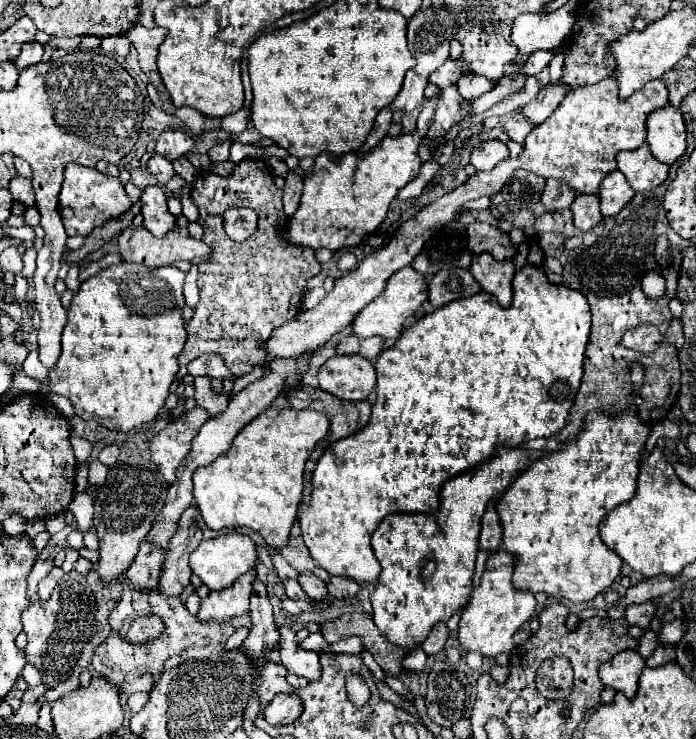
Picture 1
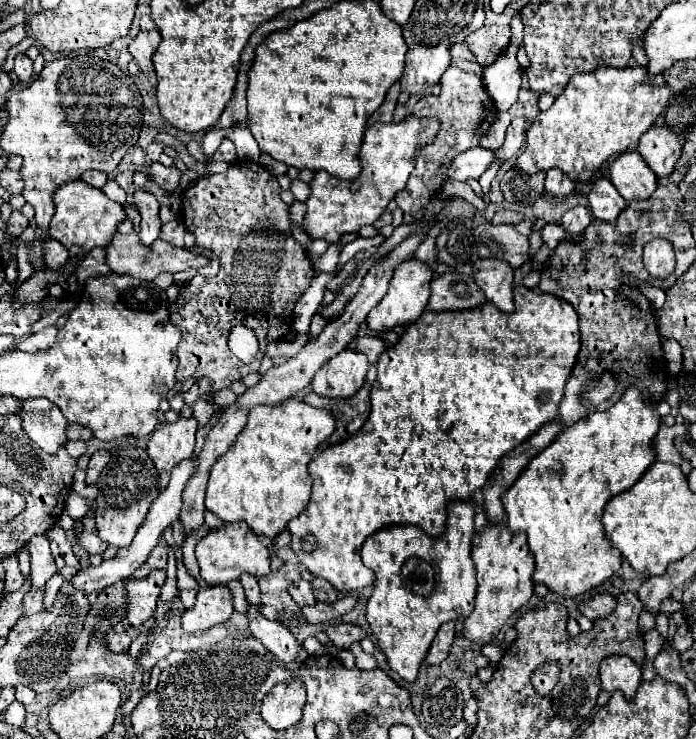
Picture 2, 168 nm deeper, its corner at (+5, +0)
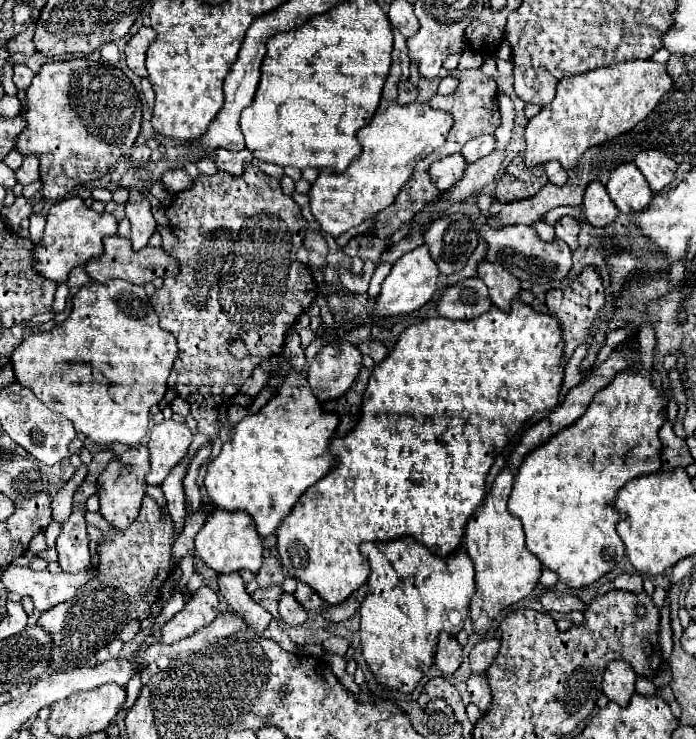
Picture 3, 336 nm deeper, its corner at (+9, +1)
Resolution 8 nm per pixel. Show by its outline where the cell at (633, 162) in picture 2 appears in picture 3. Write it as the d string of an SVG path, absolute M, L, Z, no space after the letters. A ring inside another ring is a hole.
M634 163L618 165L612 171L606 189L610 189L608 195L614 201L614 205L620 209L620 213L642 211L648 207L652 199L652 191Z

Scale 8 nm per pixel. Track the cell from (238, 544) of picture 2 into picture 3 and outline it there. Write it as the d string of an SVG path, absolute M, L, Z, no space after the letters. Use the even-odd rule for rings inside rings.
M214 509L206 521L206 525L196 535L196 555L214 571L218 573L232 573L248 569L258 573L262 565L262 541L254 529L254 521L248 513L234 511L222 513L222 509Z

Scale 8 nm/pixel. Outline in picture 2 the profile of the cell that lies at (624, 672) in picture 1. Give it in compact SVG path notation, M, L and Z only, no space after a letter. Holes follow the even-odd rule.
M608 656L600 664L602 690L614 692L620 690L630 700L634 698L638 684L642 680L642 668L630 656Z

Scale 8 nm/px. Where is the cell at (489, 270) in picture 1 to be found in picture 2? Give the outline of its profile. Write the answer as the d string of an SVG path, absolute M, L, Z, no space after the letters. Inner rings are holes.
M496 258L476 260L472 270L474 270L474 280L478 282L486 300L492 302L498 310L510 314L514 310L514 302L512 302L514 270L510 268L510 264Z

